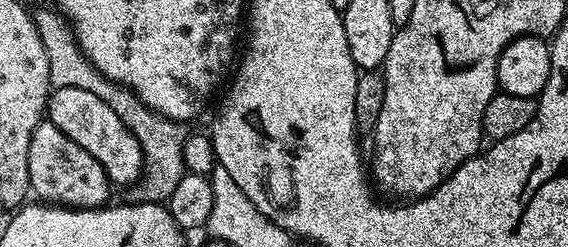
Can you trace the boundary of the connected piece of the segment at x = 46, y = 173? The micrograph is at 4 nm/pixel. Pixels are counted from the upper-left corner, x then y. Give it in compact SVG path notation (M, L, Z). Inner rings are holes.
M49 121L38 123L32 133L32 141L28 145L28 177L31 192L42 198L39 200L60 207L75 209L104 207L107 206L109 199L106 198L109 197L110 190L112 190L110 178L106 176L106 170L100 165L100 161L96 161L96 157L92 157L92 153L80 149L80 145L76 145L76 141L69 139L63 131L56 129L56 125Z

